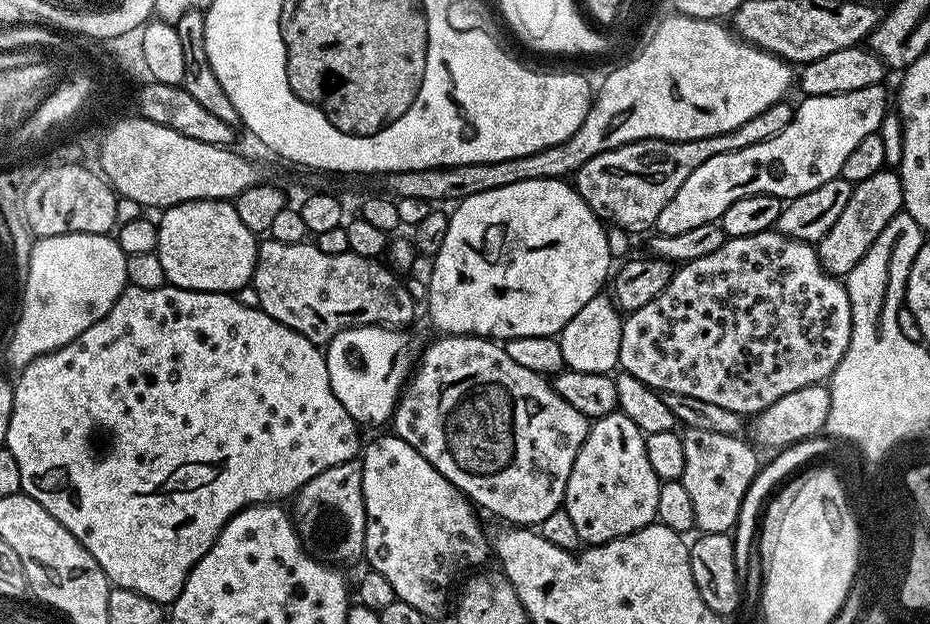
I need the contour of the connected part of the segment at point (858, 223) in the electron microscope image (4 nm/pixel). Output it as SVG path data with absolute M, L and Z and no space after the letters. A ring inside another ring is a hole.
M885 166L879 172L870 174L870 178L855 181L842 214L835 220L834 226L826 230L819 244L815 245L824 269L832 276L847 276L870 250L870 246L874 245L874 240L885 229L886 224L902 211L903 206L904 191L899 171Z

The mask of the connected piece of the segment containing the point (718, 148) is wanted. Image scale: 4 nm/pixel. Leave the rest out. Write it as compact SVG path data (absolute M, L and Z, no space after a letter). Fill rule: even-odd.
M781 102L762 110L762 114L750 118L750 122L742 122L742 126L738 126L738 130L730 130L726 134L697 140L635 140L618 146L614 150L606 150L602 154L590 158L590 162L586 162L586 166L582 166L576 171L574 174L576 193L586 202L586 206L590 206L590 210L596 216L603 218L609 225L625 228L630 234L644 232L655 225L662 206L666 206L666 202L670 202L670 198L674 198L674 194L678 194L678 186L682 186L682 182L686 182L686 178L690 178L690 174L694 174L694 170L698 170L698 166L702 166L702 162L714 158L714 154L742 150L751 144L774 138L779 132L786 130L786 126L790 126L793 111L791 103L788 105L788 102Z

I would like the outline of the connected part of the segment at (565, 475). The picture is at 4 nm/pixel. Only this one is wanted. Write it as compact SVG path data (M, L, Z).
M444 334L436 339L440 340L421 354L420 364L418 360L400 394L390 421L395 435L410 442L477 509L485 508L512 526L539 526L562 508L574 458L586 442L588 417L574 410L566 398L558 398L545 377L512 361L503 343L486 336Z

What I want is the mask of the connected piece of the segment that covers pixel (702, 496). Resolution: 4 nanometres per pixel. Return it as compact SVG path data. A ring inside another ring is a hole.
M689 428L683 433L683 438L686 454L683 482L686 494L690 494L690 502L694 505L696 528L701 533L731 533L740 516L744 495L756 476L757 449L747 439L744 441L740 436L714 434L714 430Z

